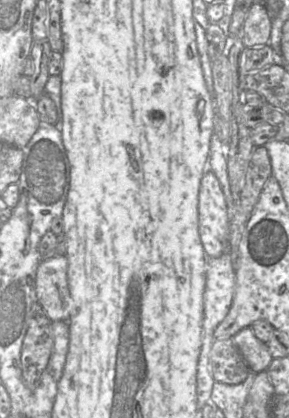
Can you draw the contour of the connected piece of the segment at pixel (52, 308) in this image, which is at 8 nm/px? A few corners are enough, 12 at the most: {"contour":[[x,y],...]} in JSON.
{"contour":[[68,259],[42,260],[37,300],[51,321],[68,321],[74,301]]}

